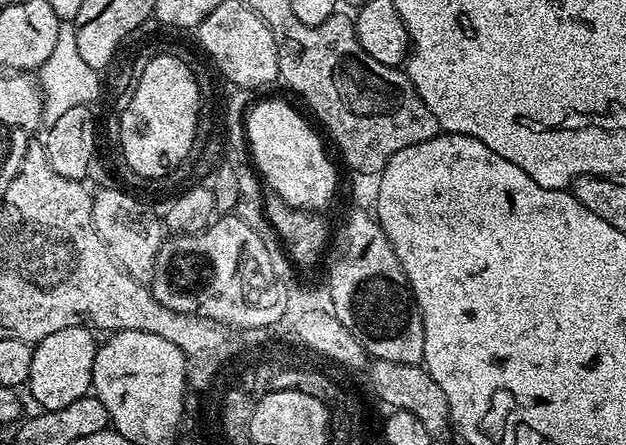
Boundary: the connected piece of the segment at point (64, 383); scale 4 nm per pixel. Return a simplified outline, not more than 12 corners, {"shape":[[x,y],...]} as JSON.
{"shape":[[86,326],[33,345],[26,390],[40,410],[91,391],[97,335]]}

